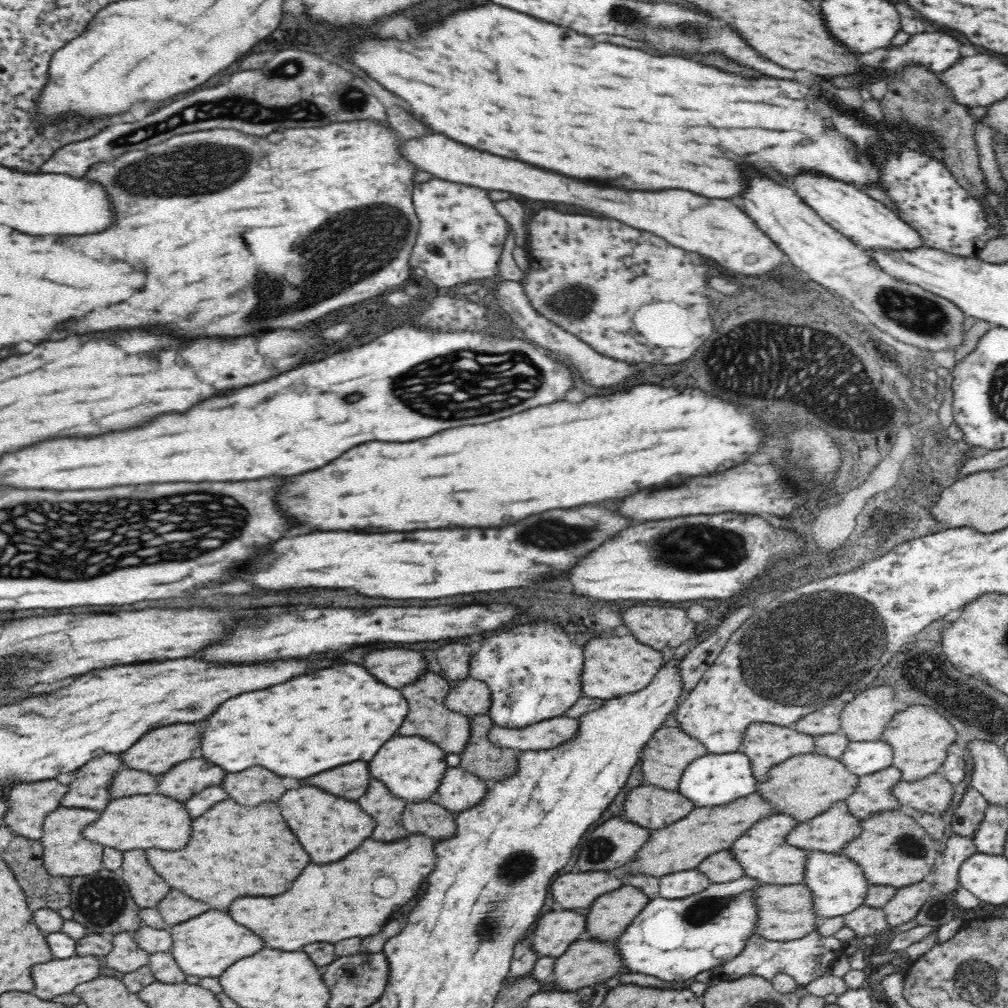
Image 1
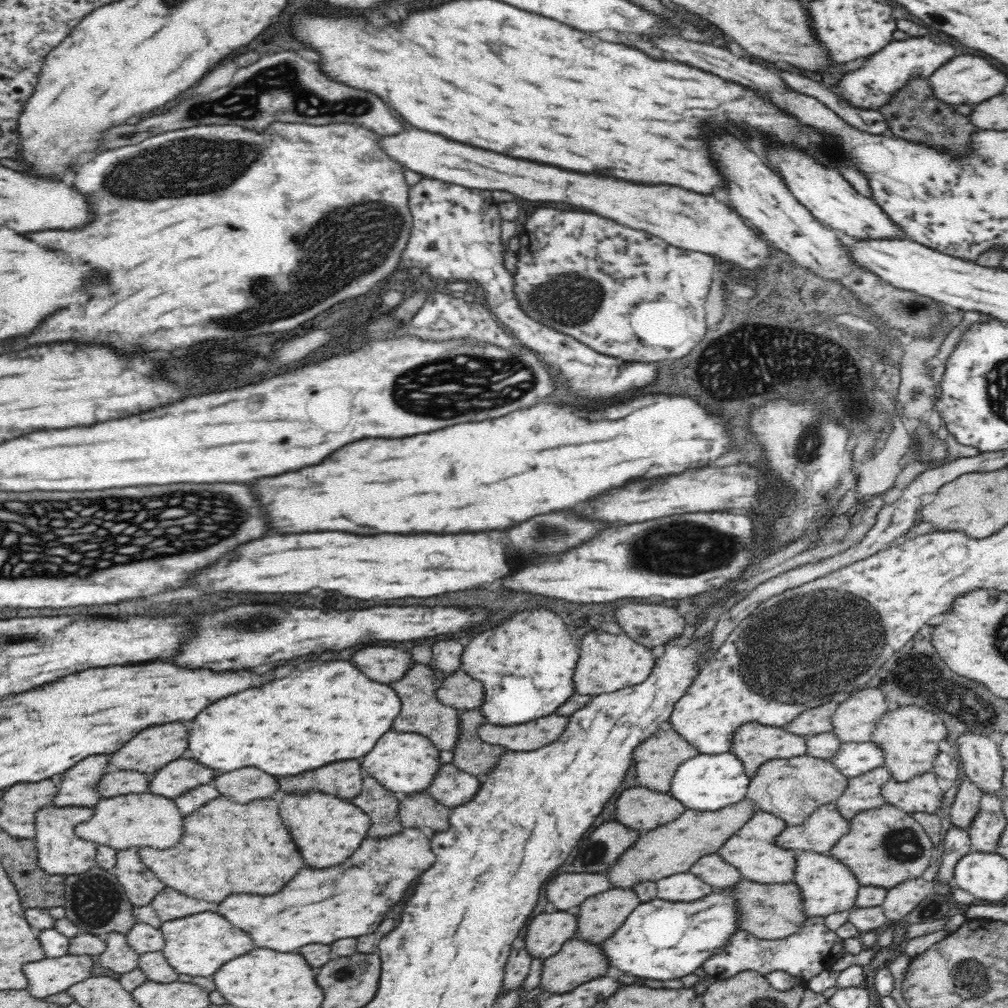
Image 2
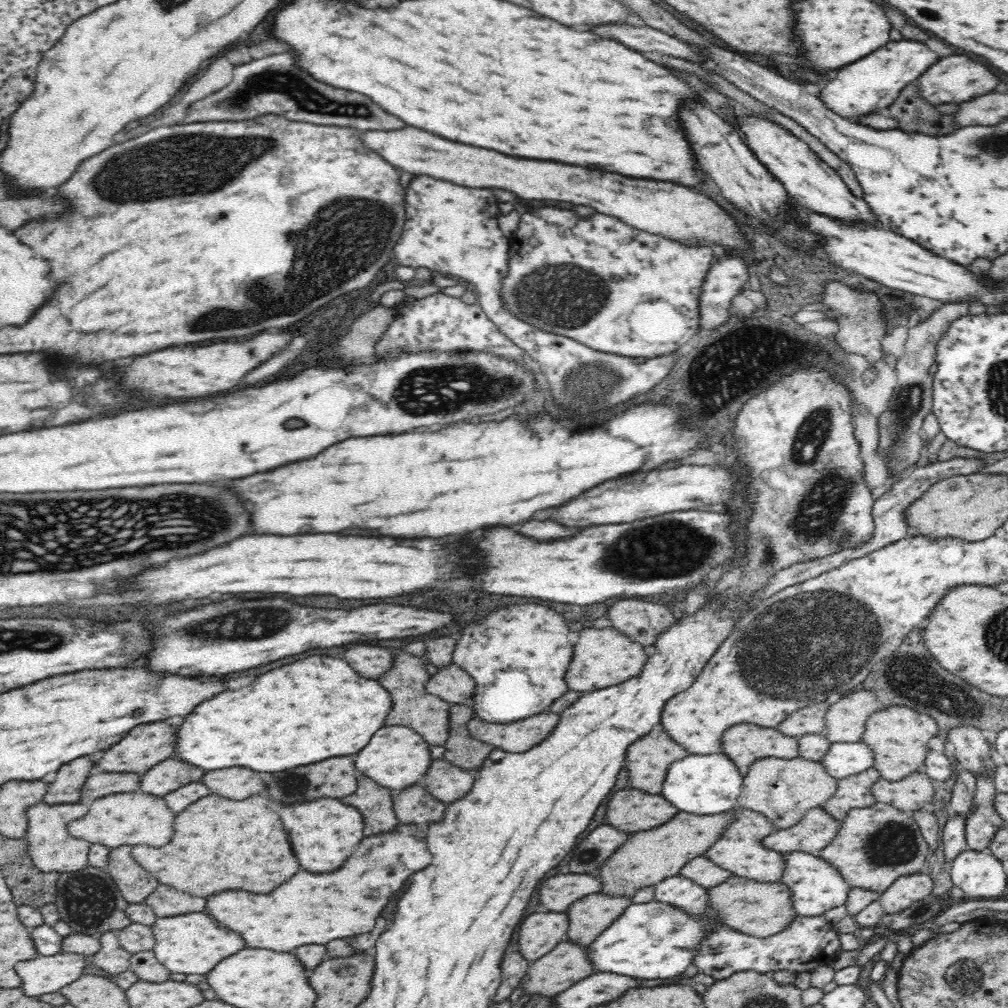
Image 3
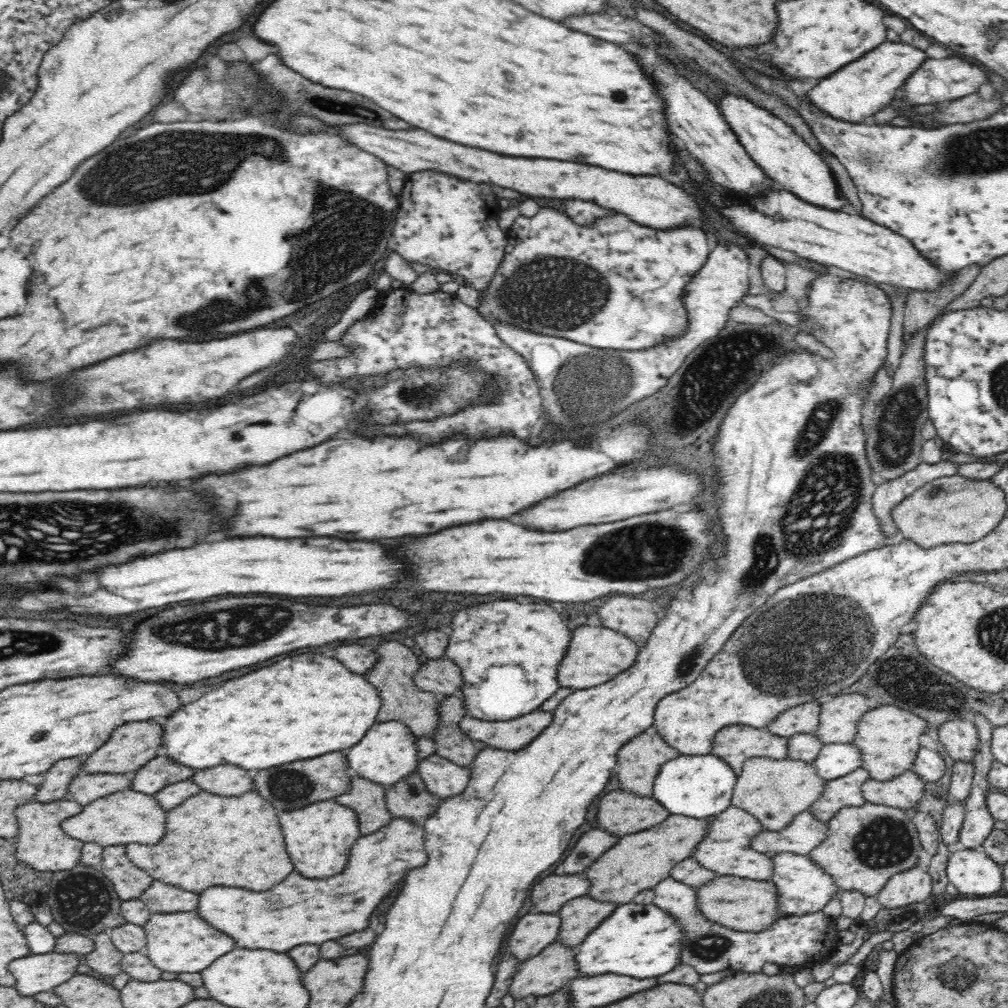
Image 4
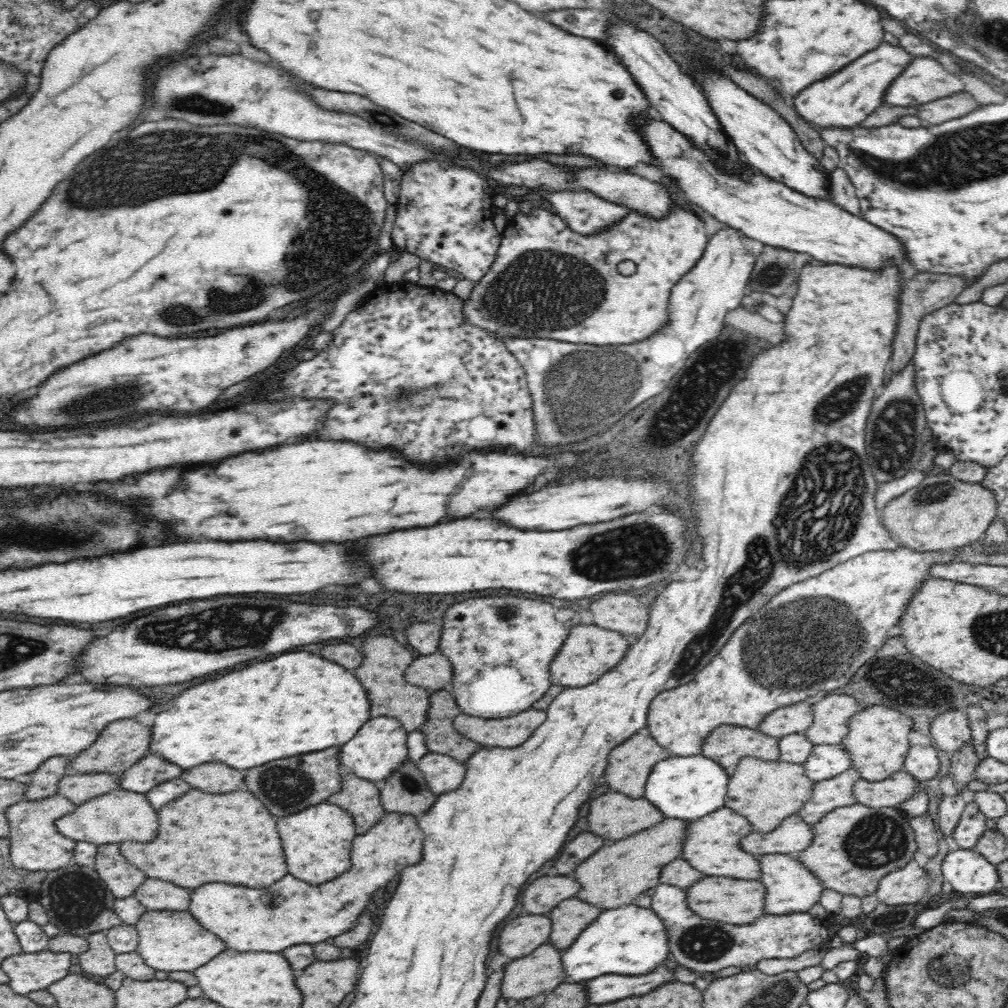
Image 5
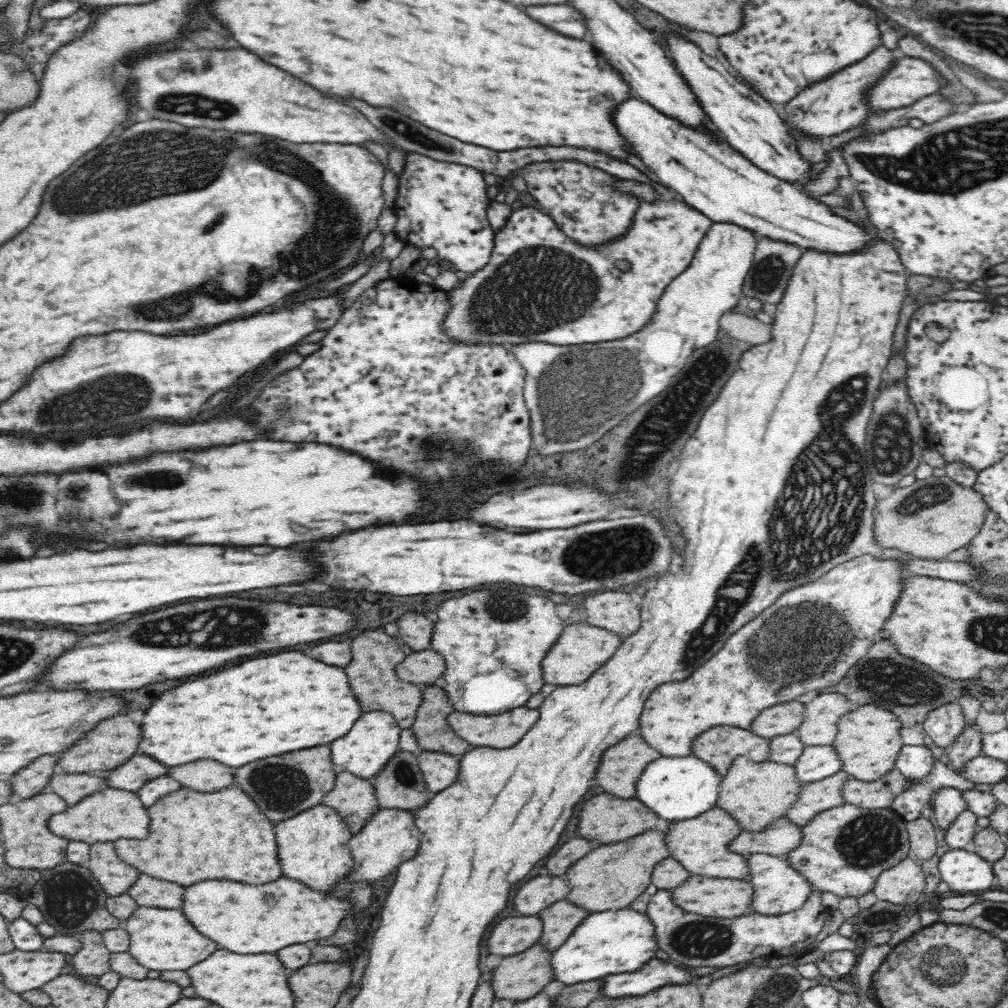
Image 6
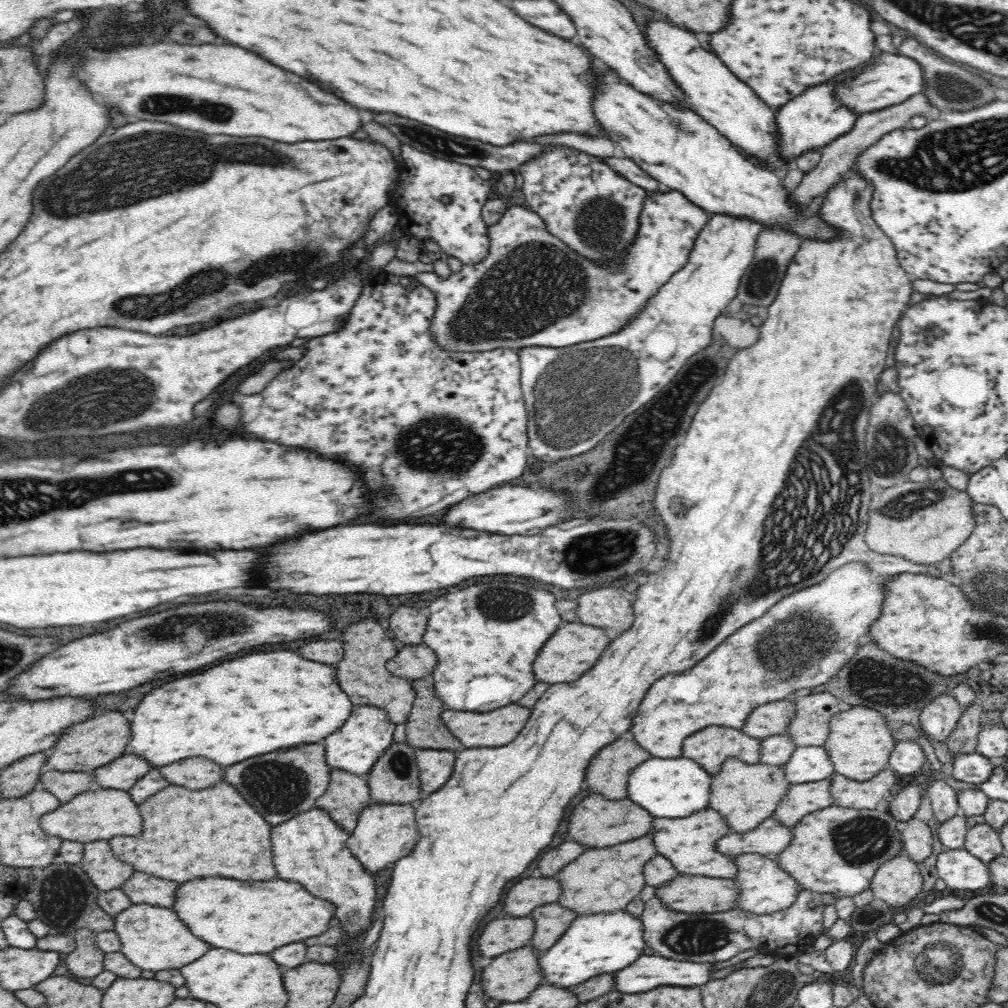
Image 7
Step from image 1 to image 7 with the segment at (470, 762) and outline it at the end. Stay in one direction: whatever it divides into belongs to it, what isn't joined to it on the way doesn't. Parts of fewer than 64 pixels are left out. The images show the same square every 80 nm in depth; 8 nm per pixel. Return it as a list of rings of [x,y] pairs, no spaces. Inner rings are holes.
[[[434,678],[429,680],[420,680],[412,682],[413,690],[415,690],[415,701],[412,708],[412,714],[409,714],[408,722],[406,723],[406,740],[407,744],[416,749],[434,749],[448,750],[454,753],[465,748],[460,740],[451,733],[451,730],[445,725],[441,719],[444,710],[448,707],[440,700],[435,691]]]

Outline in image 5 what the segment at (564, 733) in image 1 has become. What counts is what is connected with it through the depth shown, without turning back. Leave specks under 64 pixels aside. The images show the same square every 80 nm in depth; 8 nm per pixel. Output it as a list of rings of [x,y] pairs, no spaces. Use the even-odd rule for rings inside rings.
[[[526,710],[512,718],[485,720],[465,713],[456,716],[454,726],[466,738],[484,747],[511,749],[523,745],[548,718],[542,710]]]

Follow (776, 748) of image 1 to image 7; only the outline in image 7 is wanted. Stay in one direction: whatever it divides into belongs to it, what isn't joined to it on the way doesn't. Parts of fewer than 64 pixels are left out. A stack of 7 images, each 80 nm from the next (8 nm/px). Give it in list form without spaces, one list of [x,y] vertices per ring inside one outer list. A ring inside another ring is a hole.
[[[712,726],[688,736],[684,740],[683,754],[715,776],[730,757],[739,758],[748,764],[758,763],[760,751],[761,739],[728,726]]]

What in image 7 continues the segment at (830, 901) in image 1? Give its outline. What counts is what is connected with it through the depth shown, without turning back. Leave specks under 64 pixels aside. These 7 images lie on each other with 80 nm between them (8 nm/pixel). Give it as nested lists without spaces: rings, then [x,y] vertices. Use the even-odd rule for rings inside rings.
[[[741,854],[735,857],[737,872],[735,882],[741,893],[737,906],[758,915],[772,914],[792,906],[797,899],[797,894],[803,891],[803,886],[789,873],[786,872],[777,861],[776,857],[763,854]]]

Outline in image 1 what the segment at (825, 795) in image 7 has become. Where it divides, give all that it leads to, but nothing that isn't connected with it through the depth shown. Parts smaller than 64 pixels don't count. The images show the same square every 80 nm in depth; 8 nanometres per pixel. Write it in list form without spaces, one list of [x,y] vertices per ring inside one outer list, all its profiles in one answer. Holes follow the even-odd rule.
[[[888,767],[867,775],[860,777],[856,791],[845,798],[851,814],[863,820],[884,811],[905,810],[893,793],[894,786],[904,781],[900,770]]]

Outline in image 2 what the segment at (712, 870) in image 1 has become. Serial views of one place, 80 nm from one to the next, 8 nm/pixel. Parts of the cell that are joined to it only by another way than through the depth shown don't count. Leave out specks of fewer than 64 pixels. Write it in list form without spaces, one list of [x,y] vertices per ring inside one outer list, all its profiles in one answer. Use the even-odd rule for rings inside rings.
[[[719,853],[703,856],[690,867],[690,871],[715,888],[733,886],[744,878],[742,873],[726,862]]]

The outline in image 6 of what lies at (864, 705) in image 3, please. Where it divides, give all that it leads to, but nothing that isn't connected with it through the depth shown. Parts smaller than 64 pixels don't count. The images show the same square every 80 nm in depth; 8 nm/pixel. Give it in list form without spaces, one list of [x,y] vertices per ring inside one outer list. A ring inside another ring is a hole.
[[[821,692],[805,706],[806,718],[794,733],[806,746],[830,746],[837,737],[840,720],[852,712],[853,705],[843,694]]]

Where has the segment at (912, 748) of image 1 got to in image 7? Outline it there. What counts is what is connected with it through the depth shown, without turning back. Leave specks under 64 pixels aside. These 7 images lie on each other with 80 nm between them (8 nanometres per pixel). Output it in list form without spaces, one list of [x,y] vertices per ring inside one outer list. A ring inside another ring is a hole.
[[[853,707],[848,712],[840,712],[830,722],[830,734],[823,747],[828,751],[835,772],[845,778],[867,782],[878,776],[889,762],[898,742],[892,736],[892,729],[886,717],[868,707]]]

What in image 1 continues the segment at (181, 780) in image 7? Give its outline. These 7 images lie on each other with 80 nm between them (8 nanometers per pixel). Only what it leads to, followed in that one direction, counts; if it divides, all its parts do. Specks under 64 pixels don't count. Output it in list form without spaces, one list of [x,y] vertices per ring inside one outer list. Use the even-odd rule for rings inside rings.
[[[252,766],[248,770],[243,770],[235,773],[226,774],[222,788],[229,794],[230,798],[234,799],[244,806],[258,806],[262,802],[276,802],[288,788],[284,784],[286,778],[262,768],[262,766]]]

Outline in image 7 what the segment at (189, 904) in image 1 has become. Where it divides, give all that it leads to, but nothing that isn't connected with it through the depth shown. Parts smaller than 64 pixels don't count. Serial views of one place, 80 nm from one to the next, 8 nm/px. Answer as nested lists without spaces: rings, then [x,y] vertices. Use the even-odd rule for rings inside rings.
[[[142,871],[134,874],[121,886],[121,889],[129,896],[133,904],[149,904],[154,906],[174,906],[178,882],[162,880],[156,876]]]

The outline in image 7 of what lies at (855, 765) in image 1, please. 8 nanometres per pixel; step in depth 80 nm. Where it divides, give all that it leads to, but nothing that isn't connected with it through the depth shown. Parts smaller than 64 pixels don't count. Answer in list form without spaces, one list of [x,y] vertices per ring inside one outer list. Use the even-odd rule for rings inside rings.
[[[823,746],[798,747],[783,767],[786,779],[792,785],[819,782],[835,773],[833,762]]]

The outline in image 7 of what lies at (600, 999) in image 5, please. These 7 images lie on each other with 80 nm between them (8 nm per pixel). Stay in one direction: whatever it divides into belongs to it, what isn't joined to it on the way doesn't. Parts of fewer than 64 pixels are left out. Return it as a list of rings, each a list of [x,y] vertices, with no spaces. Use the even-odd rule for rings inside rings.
[[[644,956],[614,976],[614,988],[624,994],[638,994],[656,986],[700,986],[708,982],[712,972],[710,963],[674,962],[660,956]]]

